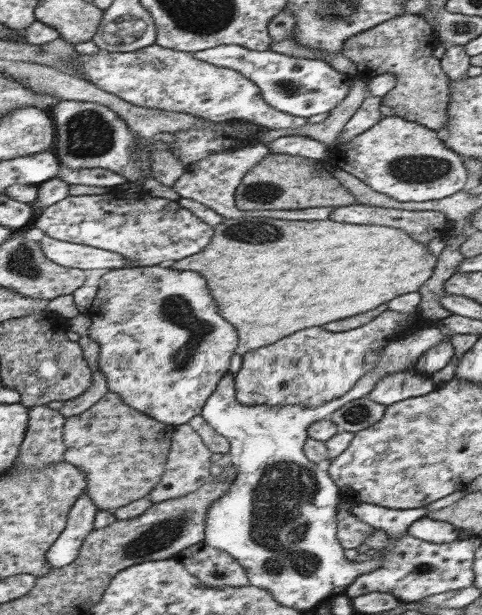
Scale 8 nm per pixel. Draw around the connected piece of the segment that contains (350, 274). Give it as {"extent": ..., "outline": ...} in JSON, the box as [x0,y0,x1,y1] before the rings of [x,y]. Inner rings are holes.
{"extent":[171,211,436,355],"outline":[[[255,211],[256,216],[251,217],[247,212],[243,212],[237,219],[222,218],[222,221],[215,226],[215,233],[212,235],[209,243],[209,251],[201,251],[201,255],[193,255],[193,259],[181,259],[175,261],[171,265],[173,269],[181,269],[181,271],[197,271],[201,275],[205,275],[205,279],[209,279],[209,291],[213,291],[213,299],[217,299],[217,307],[221,307],[221,316],[225,315],[225,319],[229,319],[229,323],[233,323],[237,327],[237,331],[241,331],[241,347],[237,348],[237,355],[247,353],[249,350],[268,346],[271,343],[277,342],[281,337],[287,337],[299,329],[307,329],[307,327],[315,327],[315,325],[325,325],[329,321],[335,319],[343,319],[343,317],[351,317],[357,313],[365,313],[375,309],[381,303],[387,303],[397,295],[403,293],[413,293],[418,291],[425,281],[427,281],[436,267],[436,257],[431,255],[427,250],[426,245],[420,244],[414,240],[408,232],[401,229],[393,229],[393,227],[357,227],[351,223],[333,223],[325,217],[325,221],[287,221],[285,219],[275,219],[272,213],[262,214]]]}

